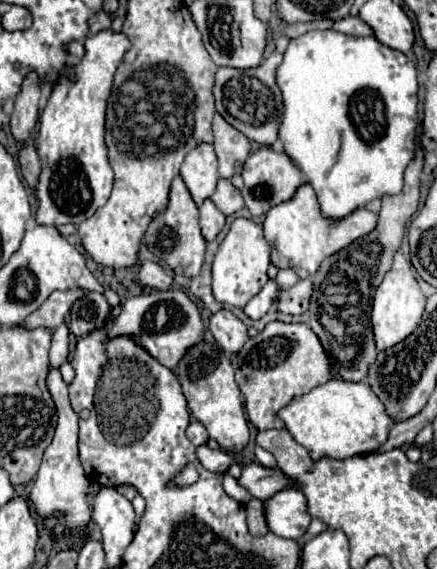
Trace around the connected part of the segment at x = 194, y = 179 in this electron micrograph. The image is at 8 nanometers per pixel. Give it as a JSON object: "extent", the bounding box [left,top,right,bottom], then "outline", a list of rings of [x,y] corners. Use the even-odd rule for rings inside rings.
{"extent":[181,143,219,205],"outline":[[[201,143],[185,155],[181,163],[181,179],[185,181],[197,205],[203,205],[203,201],[213,195],[219,181],[219,173],[211,143]]]}

